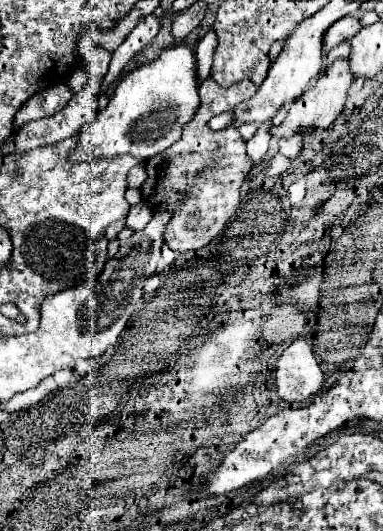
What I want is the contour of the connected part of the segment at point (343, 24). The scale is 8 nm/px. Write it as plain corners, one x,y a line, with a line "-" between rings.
346,16
340,18
338,22
334,22
334,26
330,26
330,30
326,30
326,38
322,40
322,48
324,48
324,56
328,56
328,52
338,46
344,38
352,38
358,30
360,30
360,22
354,16

